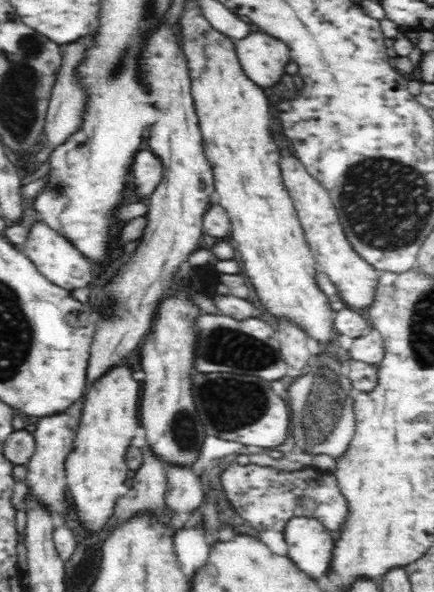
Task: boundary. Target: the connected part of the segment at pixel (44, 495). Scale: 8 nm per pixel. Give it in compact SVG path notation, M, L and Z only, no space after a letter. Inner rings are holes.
M85 392L71 407L66 411L56 413L53 416L43 416L42 420L37 421L35 427L37 433L32 431L35 441L37 441L37 451L33 454L31 462L26 466L29 469L29 483L31 483L31 489L39 495L39 499L47 501L47 505L53 509L53 511L59 511L61 515L65 513L67 509L67 477L65 471L65 463L68 454L72 451L72 446L75 443L74 438L79 427L79 419L83 415L83 401L85 398Z

